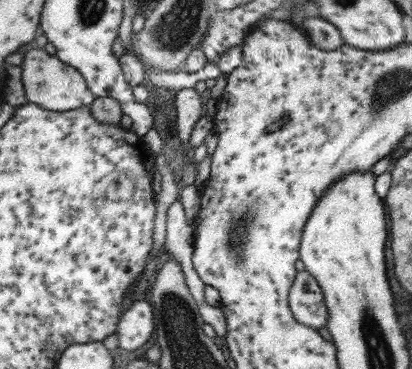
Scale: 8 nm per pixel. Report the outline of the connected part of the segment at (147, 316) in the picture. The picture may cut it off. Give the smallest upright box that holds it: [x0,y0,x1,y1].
[116,300,156,351]

